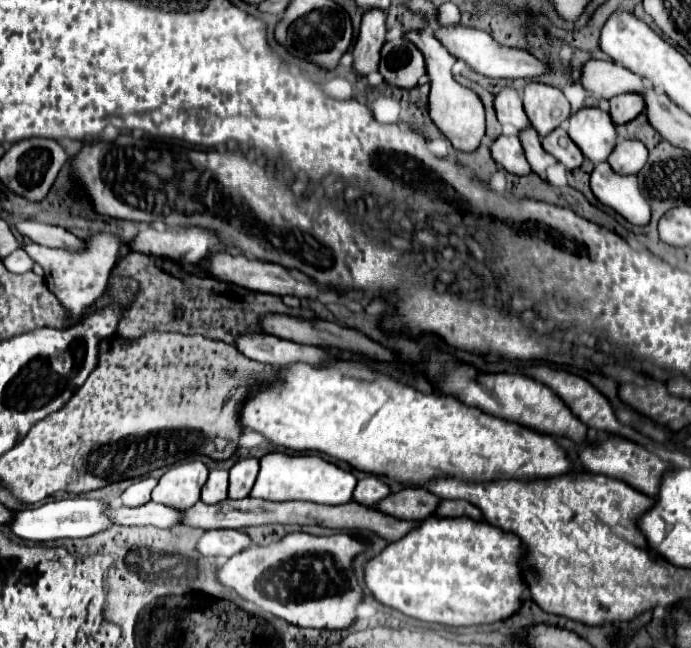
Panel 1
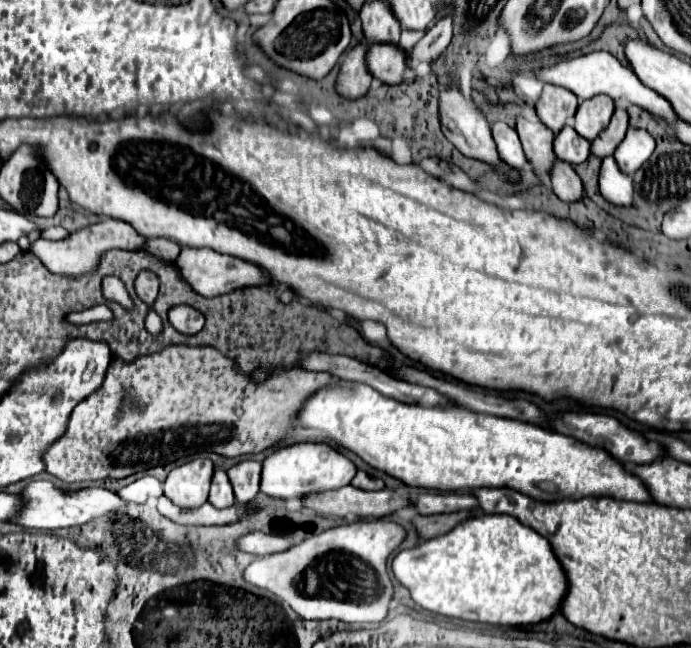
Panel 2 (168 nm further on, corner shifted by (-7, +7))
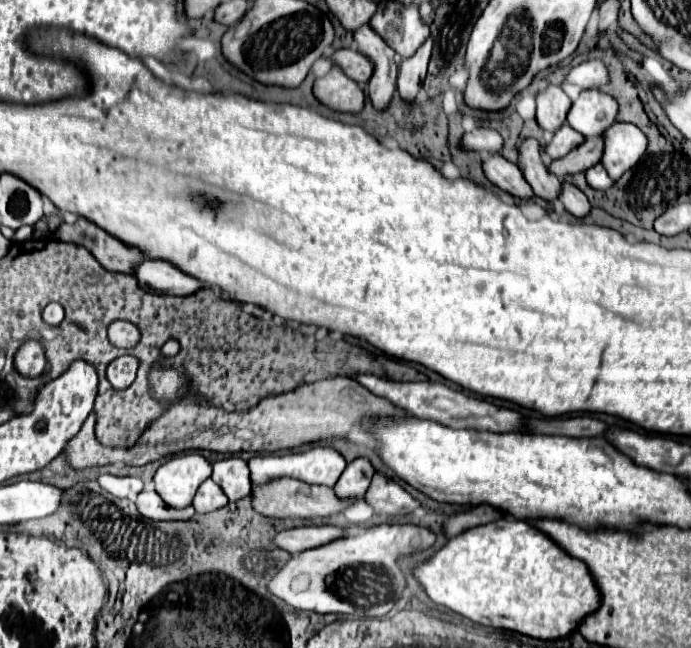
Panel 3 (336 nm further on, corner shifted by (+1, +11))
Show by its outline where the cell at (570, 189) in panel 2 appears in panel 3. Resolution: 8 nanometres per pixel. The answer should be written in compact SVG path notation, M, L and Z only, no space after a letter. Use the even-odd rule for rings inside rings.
M562 183L562 193L560 193L560 201L564 203L564 207L578 219L584 219L590 211L592 205L588 201L588 197L574 185L570 183Z

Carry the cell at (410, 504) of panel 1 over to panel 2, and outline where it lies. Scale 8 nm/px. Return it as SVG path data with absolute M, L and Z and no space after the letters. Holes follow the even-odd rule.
M346 485L338 491L312 493L302 499L302 505L318 513L332 513L346 517L348 513L358 517L384 517L392 515L402 507L412 507L412 501L406 495L398 495L394 489L380 491L362 491L358 487Z

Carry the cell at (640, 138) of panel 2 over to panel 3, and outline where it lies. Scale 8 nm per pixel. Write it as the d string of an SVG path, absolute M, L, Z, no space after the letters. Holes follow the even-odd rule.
M616 121L604 131L604 153L600 163L616 181L642 157L646 143L646 135L636 125Z

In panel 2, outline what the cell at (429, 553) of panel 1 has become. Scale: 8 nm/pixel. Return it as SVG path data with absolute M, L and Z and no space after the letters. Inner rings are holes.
M476 513L460 525L434 539L420 541L412 549L400 551L392 561L392 573L400 585L410 589L416 605L444 617L480 621L490 625L528 625L540 623L560 609L566 593L566 577L548 539L522 525L512 515Z

